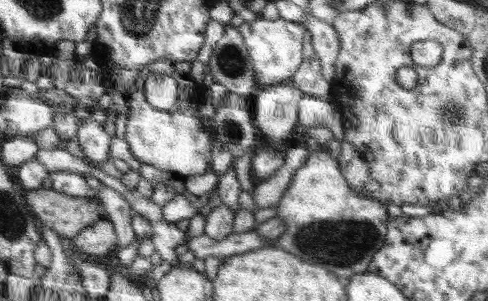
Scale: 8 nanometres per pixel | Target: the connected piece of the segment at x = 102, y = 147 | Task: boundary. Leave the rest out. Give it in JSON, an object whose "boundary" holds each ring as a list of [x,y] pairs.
{"boundary":[[[81,113],[77,141],[85,157],[96,162],[107,162],[109,158],[109,145],[111,136],[105,132],[103,124],[94,121],[87,114]]]}

